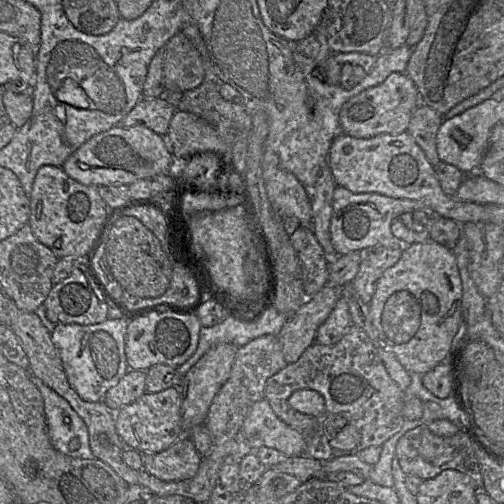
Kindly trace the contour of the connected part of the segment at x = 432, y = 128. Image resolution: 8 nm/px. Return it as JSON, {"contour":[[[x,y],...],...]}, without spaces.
{"contour":[[[419,104],[412,113],[407,133],[425,153],[431,165],[440,162],[436,149],[436,135],[442,115],[427,105]]]}

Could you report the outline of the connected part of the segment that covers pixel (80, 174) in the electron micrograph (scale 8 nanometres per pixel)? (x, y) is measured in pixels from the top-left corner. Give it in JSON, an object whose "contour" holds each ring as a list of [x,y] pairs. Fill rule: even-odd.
{"contour":[[[116,125],[84,142],[61,167],[70,178],[85,186],[129,186],[140,179],[168,174],[170,164],[169,143],[164,136],[144,126]]]}

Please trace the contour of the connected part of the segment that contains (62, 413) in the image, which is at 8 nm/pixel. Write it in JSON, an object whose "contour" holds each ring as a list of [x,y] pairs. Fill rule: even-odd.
{"contour":[[[31,374],[30,377],[44,401],[48,436],[52,446],[73,458],[95,459],[89,446],[88,429],[83,420],[64,398],[34,375]],[[73,438],[80,442],[75,451],[71,451],[68,446]]]}

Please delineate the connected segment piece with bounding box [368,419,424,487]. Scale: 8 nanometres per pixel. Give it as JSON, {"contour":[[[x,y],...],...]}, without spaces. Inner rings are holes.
{"contour":[[[405,419],[400,431],[394,434],[381,446],[379,461],[371,467],[369,480],[384,487],[393,487],[392,459],[395,456],[395,449],[398,440],[409,430],[423,425],[422,420]]]}

